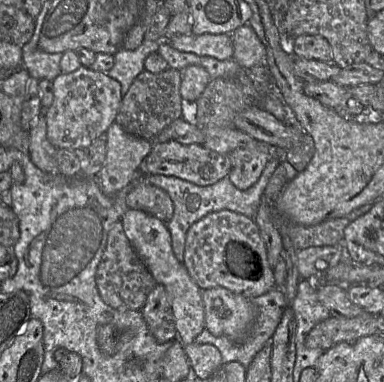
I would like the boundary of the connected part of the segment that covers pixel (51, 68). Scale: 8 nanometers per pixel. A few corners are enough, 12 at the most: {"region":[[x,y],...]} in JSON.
{"region":[[41,28],[22,46],[22,65],[31,77],[53,81],[63,53],[38,47]]}

